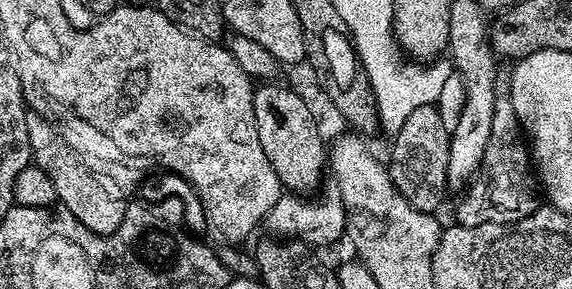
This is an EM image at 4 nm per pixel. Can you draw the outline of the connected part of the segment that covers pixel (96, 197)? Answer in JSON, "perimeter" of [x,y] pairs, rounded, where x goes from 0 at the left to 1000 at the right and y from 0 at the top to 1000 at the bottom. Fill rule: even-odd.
{"perimeter":[[[52,384],[47,398],[47,491],[56,564],[89,616],[105,716],[124,727],[124,740],[131,740],[131,754],[170,817],[203,803],[222,716],[219,664],[203,637],[205,623],[164,588],[154,554],[147,554],[117,491],[117,478],[110,478],[105,439],[66,388]]]}

